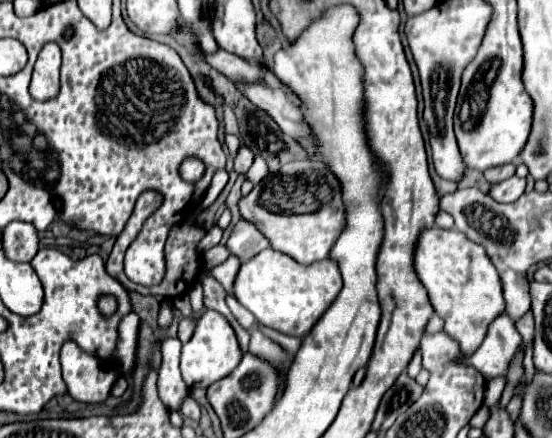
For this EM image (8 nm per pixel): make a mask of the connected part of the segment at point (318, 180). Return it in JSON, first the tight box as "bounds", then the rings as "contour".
{"bounds":[240,158,346,264],"contour":[[[320,158],[290,162],[278,172],[268,174],[248,196],[240,200],[240,214],[258,226],[274,250],[292,256],[300,264],[312,264],[316,260],[328,258],[334,242],[346,226],[346,208],[340,180]]]}

